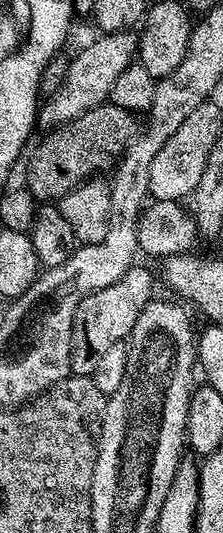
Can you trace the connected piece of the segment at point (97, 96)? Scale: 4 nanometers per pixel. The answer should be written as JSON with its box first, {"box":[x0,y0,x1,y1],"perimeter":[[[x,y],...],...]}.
{"box":[37,30,138,132],"perimeter":[[[121,30],[115,34],[102,34],[95,42],[90,42],[77,55],[70,59],[68,76],[60,84],[57,93],[49,95],[41,103],[37,125],[43,131],[50,132],[55,128],[84,116],[92,108],[103,105],[112,92],[112,84],[120,77],[120,72],[135,61],[138,52],[138,34],[134,30]]]}

